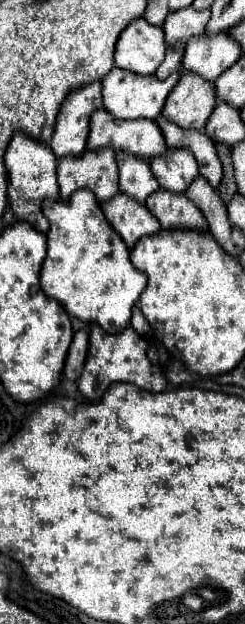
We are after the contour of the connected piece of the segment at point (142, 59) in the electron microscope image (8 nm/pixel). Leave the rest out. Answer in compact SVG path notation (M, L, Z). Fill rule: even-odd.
M143 17L131 21L115 45L115 67L135 75L153 75L165 57L163 37L163 29L151 27Z

